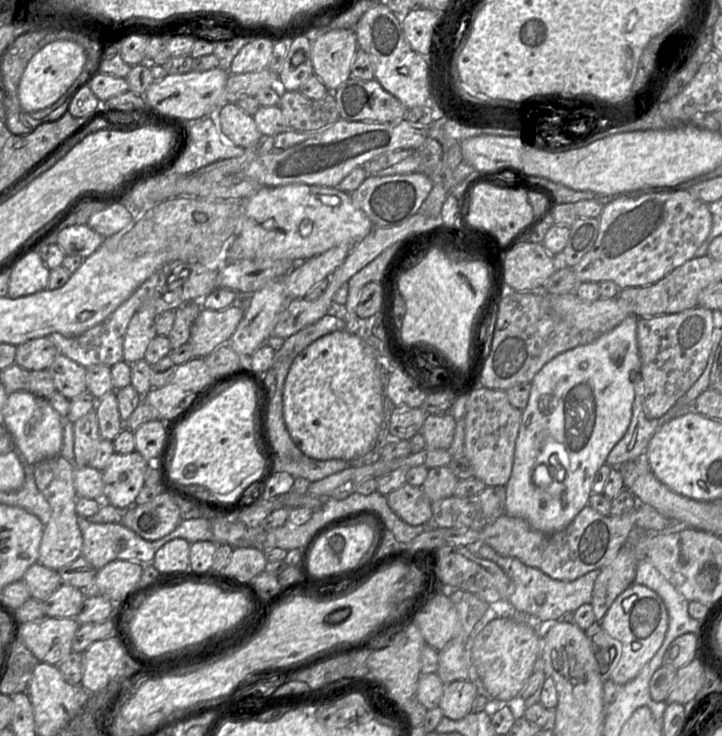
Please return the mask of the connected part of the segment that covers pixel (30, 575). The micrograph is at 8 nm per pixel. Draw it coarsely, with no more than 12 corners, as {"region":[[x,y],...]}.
{"region":[[39,562],[22,580],[42,602],[62,584],[58,571]]}

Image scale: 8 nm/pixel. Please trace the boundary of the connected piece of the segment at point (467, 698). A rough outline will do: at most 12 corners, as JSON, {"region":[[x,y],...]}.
{"region":[[471,681],[445,685],[438,707],[461,720],[472,712],[477,687]]}

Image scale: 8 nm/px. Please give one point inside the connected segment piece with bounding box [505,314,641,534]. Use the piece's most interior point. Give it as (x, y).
(580, 406)

